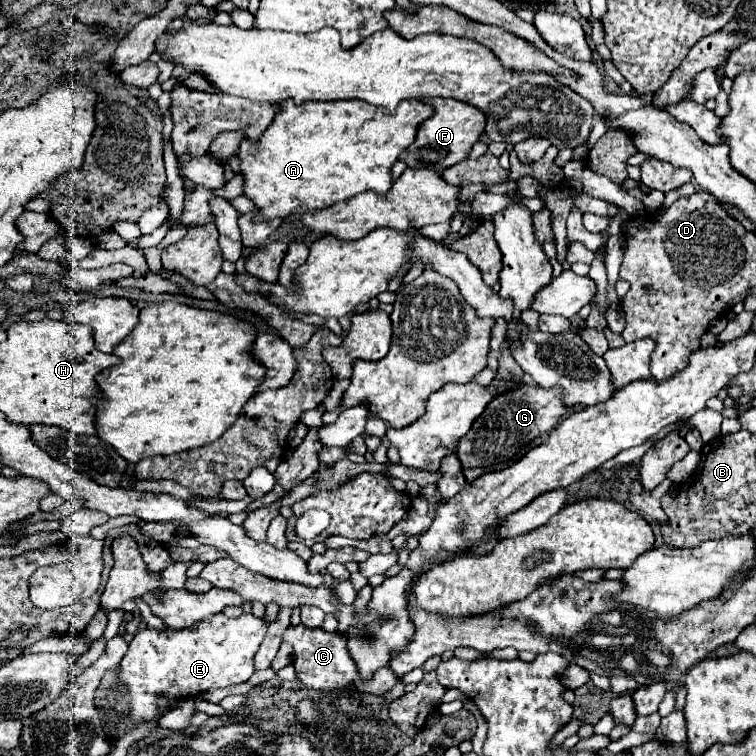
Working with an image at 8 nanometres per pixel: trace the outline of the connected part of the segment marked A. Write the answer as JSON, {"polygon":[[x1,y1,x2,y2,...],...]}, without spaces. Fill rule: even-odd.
{"polygon":[[357,99,307,101,303,104,293,104,293,100,281,102,281,112,273,118,271,126,257,140,245,138,237,150,237,158,241,160,241,174,245,180,243,194,255,202,259,212,255,222,323,210,333,206,337,200,347,200,367,190,385,194,391,188,391,166,397,162,397,156,403,152,403,148,415,140,419,124,431,114,431,108,419,100,401,102,395,114,383,110,383,106,371,106]]}

